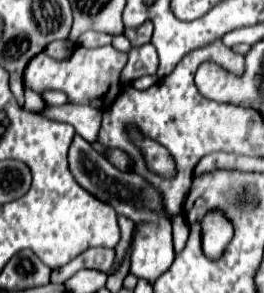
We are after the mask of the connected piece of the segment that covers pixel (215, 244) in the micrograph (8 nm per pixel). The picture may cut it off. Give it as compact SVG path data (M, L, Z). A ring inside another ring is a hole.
M220 209L208 211L202 221L202 249L210 261L218 261L234 237L232 221Z

